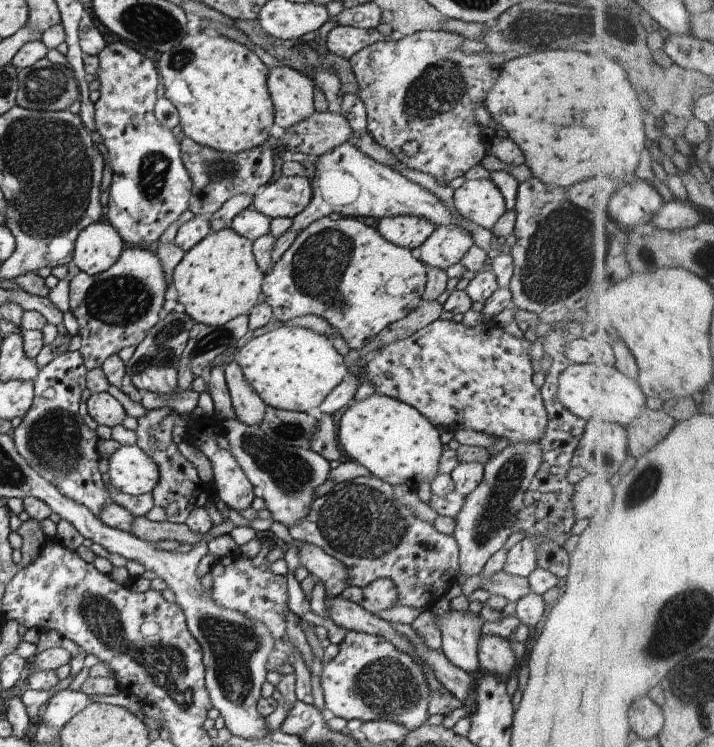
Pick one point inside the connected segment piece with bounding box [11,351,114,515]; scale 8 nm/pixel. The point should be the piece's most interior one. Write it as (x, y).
(52, 437)

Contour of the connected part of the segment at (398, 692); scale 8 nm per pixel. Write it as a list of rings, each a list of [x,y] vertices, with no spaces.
[[[348,631],[339,644],[338,654],[330,662],[322,658],[322,648],[314,650],[313,654],[322,662],[321,686],[325,707],[330,714],[347,721],[387,720],[411,731],[430,718],[428,703],[431,689],[428,688],[421,664],[409,654],[400,652],[386,638]]]

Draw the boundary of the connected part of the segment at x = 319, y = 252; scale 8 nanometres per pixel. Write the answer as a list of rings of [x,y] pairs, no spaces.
[[[341,216],[338,220],[324,217],[298,233],[265,275],[262,292],[276,320],[288,322],[299,316],[317,316],[328,322],[350,349],[362,351],[369,339],[418,308],[423,300],[427,274],[428,266],[414,258],[411,249],[388,242],[376,229],[355,217]]]

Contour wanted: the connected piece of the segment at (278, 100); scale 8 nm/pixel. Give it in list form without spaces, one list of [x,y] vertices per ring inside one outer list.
[[[284,65],[269,68],[266,82],[280,128],[288,129],[316,111],[315,84],[310,75]]]

